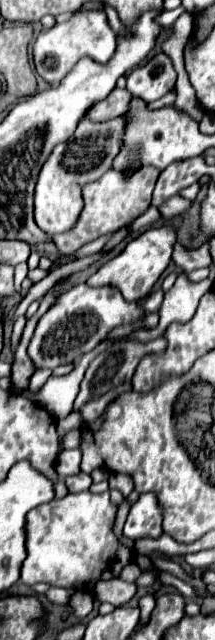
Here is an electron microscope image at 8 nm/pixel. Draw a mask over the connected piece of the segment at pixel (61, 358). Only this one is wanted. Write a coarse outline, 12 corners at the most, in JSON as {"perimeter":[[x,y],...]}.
{"perimeter":[[77,284],[41,316],[35,368],[73,364],[145,318],[117,288]]}

